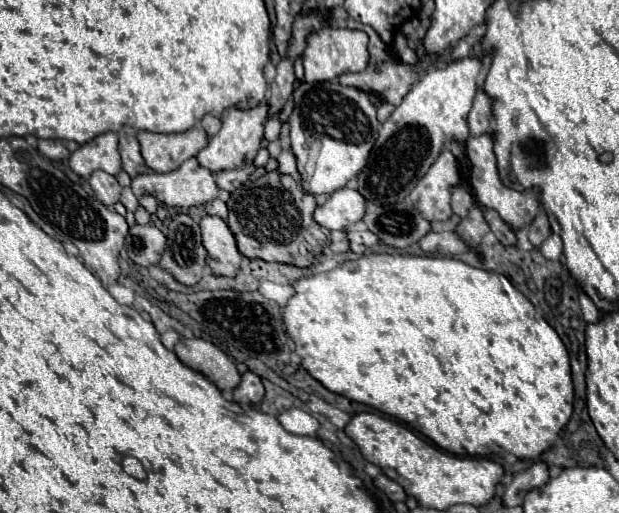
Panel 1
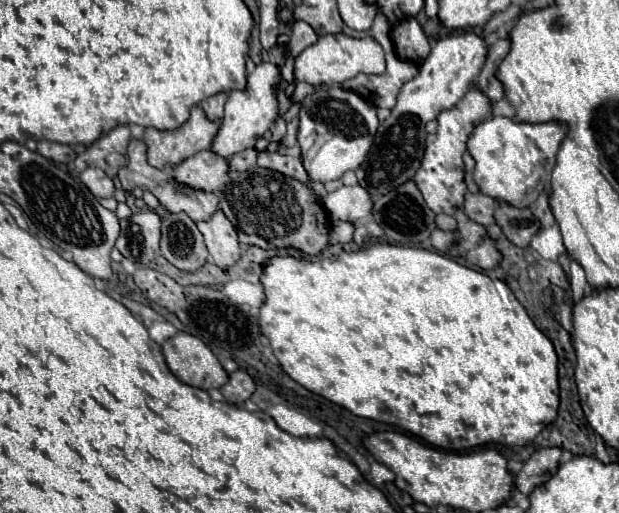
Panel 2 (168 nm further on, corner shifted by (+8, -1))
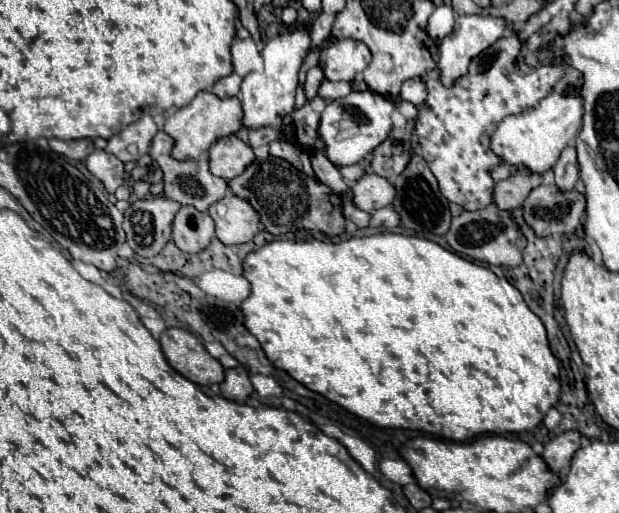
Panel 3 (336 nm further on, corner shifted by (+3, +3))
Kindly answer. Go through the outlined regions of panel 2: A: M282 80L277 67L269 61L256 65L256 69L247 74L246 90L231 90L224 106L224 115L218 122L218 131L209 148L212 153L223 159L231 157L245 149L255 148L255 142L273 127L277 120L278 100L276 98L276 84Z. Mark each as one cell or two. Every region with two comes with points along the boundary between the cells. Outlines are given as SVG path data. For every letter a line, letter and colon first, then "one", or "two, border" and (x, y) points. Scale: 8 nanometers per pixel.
A: one

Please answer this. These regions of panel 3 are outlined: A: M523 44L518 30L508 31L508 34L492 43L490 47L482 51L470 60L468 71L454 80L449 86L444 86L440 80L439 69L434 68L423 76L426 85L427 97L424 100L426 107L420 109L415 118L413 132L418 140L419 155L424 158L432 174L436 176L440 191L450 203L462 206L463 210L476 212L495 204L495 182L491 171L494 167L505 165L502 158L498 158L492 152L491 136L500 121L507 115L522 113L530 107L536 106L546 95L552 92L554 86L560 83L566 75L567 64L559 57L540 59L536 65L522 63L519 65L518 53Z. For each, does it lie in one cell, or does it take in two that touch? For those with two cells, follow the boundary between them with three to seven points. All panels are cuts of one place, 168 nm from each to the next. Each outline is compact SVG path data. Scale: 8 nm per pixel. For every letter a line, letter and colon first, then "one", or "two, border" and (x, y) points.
A: one

